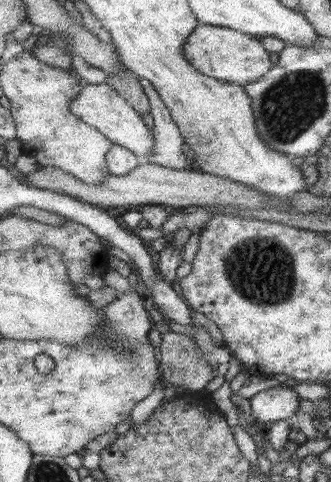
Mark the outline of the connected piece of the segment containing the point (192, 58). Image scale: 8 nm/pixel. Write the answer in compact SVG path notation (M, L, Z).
M199 25L184 43L184 55L203 74L226 83L245 86L263 78L273 68L262 38L222 26Z

